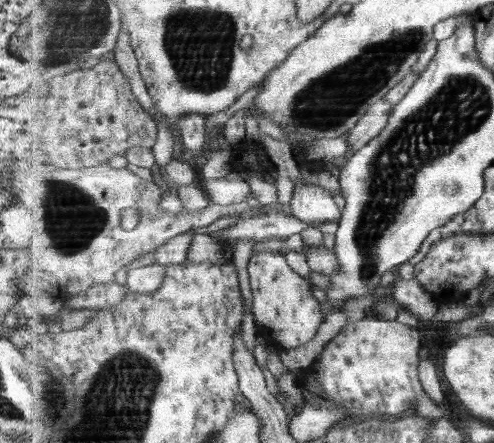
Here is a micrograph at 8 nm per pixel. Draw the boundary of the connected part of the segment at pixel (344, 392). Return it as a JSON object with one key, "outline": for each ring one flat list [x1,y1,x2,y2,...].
{"outline":[[363,317,354,323,345,324,322,349,316,357,315,364,311,368,297,370,300,384,307,390,308,378,314,376,322,388,322,396,327,400,340,402,348,408,349,418,359,418,359,416,399,416,399,414,417,413,427,420,437,422,445,415,456,417,454,413,445,407,445,404,435,402,425,390,420,377,421,347,424,343,423,333,417,327,411,327,397,320,379,320,374,318,368,320]]}

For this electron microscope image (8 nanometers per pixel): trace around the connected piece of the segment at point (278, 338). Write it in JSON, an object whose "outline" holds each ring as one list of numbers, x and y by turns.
{"outline":[[273,252,253,254,247,270,254,298,253,313,271,345,288,349,309,344,317,336,317,330,325,322,327,313,323,304,313,296,310,280,299,276,289,266,287,256]]}

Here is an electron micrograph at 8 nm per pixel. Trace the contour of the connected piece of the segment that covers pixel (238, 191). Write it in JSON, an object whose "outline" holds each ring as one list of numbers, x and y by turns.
{"outline":[[230,172,224,178,204,180,204,182,210,200,221,206,241,204,247,200,247,196,251,192,249,184,239,176,238,172]]}

